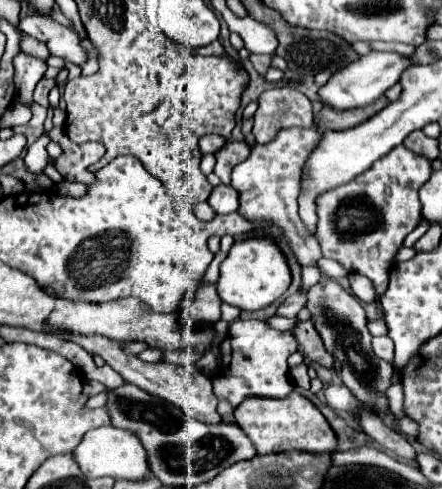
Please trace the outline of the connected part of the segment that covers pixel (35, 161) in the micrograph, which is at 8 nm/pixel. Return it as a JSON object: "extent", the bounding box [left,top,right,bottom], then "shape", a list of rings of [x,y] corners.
{"extent":[25,135,49,175],"shape":[[[41,135],[29,149],[27,149],[27,155],[25,155],[25,165],[27,169],[33,173],[33,175],[39,175],[43,173],[45,165],[49,163],[49,155],[45,151],[45,145],[49,143],[49,137],[47,135]]]}

